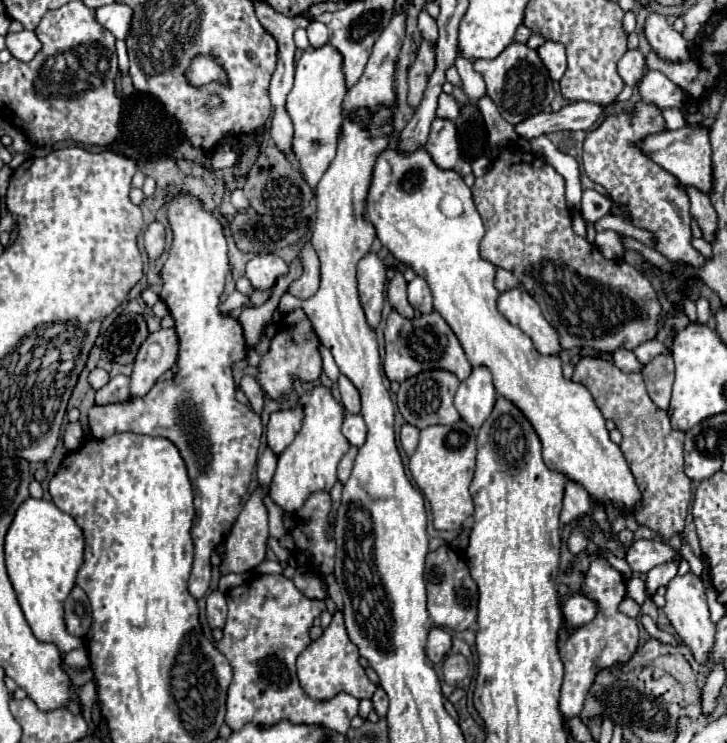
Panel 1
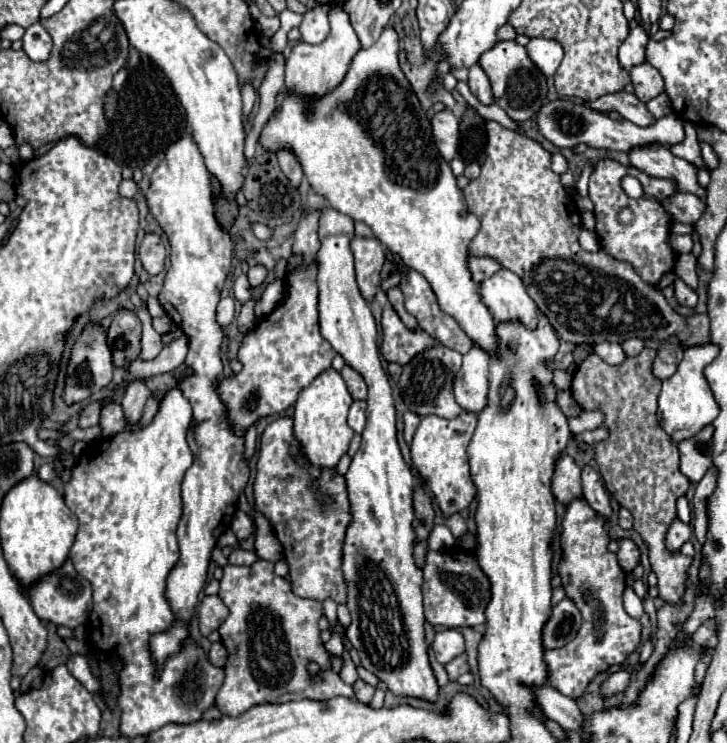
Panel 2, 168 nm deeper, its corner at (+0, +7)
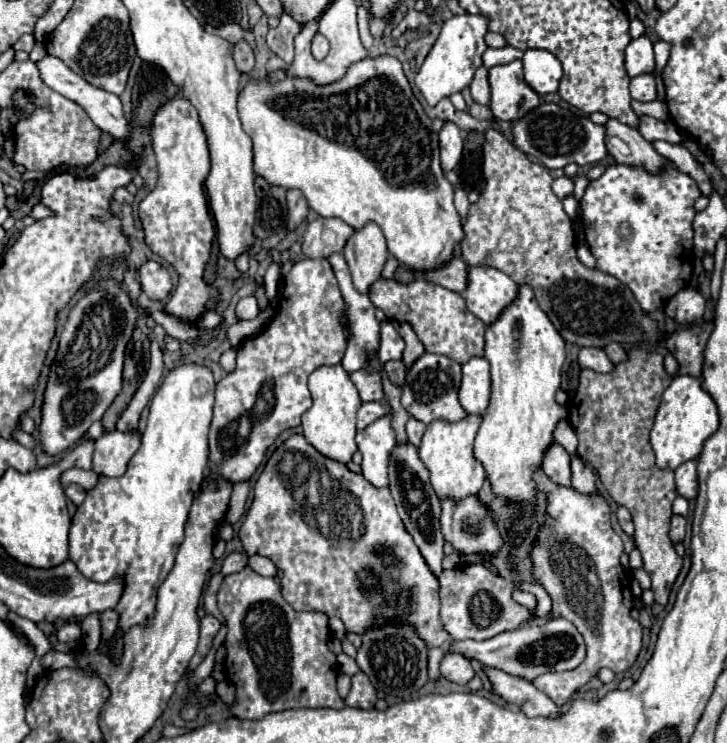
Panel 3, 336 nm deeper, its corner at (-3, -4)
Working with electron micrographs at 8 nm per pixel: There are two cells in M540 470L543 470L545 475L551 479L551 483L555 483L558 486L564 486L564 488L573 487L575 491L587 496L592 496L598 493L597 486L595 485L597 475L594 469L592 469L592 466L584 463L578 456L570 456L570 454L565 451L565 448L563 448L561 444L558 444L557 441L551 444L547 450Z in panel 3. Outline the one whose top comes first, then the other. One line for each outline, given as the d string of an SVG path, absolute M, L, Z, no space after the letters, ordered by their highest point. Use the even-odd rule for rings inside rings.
M556 441L547 450L540 470L543 470L545 475L551 479L551 483L564 486L564 488L572 488L571 460L572 456Z
M572 456L571 470L571 485L575 491L587 496L598 493L595 485L597 475L592 466L584 463L580 457Z

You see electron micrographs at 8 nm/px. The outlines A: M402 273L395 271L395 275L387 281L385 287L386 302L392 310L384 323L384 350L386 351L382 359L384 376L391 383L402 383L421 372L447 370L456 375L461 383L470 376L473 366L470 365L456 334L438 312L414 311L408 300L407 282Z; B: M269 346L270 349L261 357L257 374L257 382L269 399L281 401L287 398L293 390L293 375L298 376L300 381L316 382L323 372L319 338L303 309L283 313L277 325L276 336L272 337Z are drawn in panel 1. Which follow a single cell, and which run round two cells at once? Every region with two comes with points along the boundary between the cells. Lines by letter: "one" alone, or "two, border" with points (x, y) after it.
A: two, border (392, 309), (408, 318), (417, 314)
B: one

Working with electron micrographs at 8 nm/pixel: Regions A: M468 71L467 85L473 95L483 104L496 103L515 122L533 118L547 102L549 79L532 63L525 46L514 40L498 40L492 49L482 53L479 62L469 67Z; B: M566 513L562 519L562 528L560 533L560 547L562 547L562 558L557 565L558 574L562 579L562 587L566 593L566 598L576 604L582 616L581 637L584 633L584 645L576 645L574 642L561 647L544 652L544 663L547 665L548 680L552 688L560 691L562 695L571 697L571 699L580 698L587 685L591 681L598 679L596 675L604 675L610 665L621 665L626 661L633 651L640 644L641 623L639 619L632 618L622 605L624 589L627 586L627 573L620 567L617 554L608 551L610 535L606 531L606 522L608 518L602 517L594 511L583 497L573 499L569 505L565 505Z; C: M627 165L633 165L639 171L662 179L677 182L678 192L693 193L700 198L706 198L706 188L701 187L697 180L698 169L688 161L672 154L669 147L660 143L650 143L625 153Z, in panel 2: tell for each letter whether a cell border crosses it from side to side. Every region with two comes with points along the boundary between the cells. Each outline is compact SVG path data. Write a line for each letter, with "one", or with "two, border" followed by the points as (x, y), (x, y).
A: two, border (479, 62), (489, 80), (494, 102)
B: one
C: one

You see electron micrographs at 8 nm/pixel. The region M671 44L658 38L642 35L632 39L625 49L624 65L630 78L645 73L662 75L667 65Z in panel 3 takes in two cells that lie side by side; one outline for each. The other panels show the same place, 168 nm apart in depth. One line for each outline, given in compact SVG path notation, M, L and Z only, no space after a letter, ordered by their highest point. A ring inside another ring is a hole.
M644 34L632 39L625 49L624 65L630 78L645 73L654 73L656 61L653 38Z
M655 38L654 43L654 55L656 61L656 68L654 74L662 75L663 67L667 65L668 56L670 56L671 44L665 42L665 40L660 40Z

